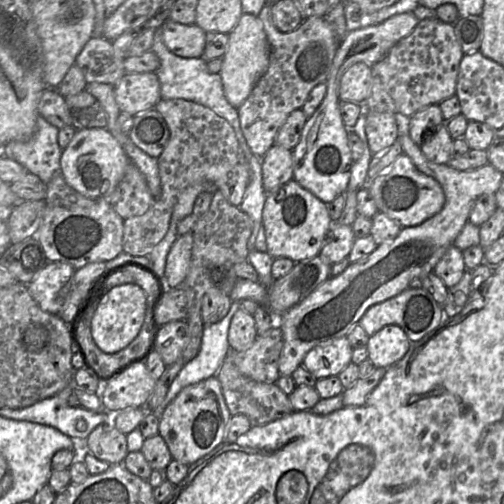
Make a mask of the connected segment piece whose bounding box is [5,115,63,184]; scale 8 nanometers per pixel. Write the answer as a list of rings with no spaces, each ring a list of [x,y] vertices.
[[[39,115],[33,136],[27,141],[6,144],[5,157],[20,163],[47,184],[60,171],[63,149],[58,144],[59,130]]]

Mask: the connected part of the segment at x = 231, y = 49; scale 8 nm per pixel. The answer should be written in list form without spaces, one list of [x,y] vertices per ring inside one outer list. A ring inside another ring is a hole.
[[[243,13],[237,25],[228,35],[228,47],[222,57],[222,67],[219,72],[224,95],[234,108],[238,109],[243,104],[257,81],[267,70],[269,54],[270,46],[262,21],[258,16]]]

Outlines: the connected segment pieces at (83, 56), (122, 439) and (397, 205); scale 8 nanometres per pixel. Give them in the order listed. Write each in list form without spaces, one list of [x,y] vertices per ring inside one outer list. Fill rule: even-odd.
[[[93,36],[78,54],[75,65],[82,69],[88,83],[113,86],[126,74],[126,55],[116,50],[112,42],[101,36]]]
[[[112,420],[97,426],[83,442],[81,453],[87,451],[97,459],[105,461],[110,465],[122,463],[128,454],[126,435],[115,428]]]
[[[405,154],[399,155],[388,170],[368,181],[367,187],[379,213],[384,213],[401,227],[417,226],[441,211],[445,194],[441,185],[420,172]]]

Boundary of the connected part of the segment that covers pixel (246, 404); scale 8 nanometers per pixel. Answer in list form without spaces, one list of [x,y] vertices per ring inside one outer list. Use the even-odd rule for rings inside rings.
[[[230,351],[216,374],[231,416],[239,414],[246,416],[252,427],[267,424],[292,413],[294,410],[288,396],[276,383],[257,382],[243,375],[233,361],[233,352],[240,351]]]

